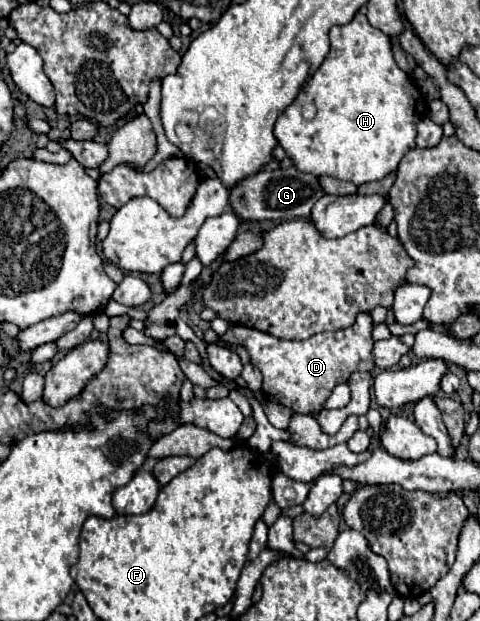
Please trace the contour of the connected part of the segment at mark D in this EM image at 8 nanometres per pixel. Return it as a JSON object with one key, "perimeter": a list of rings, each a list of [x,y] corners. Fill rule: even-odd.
{"perimeter":[[[360,314],[352,328],[320,332],[310,336],[308,340],[282,340],[246,326],[234,326],[222,336],[222,340],[238,342],[248,350],[252,364],[264,376],[262,392],[266,400],[288,406],[300,414],[318,414],[318,410],[322,410],[322,404],[332,394],[336,384],[348,382],[350,374],[356,370],[368,372],[374,368],[370,314]]]}

